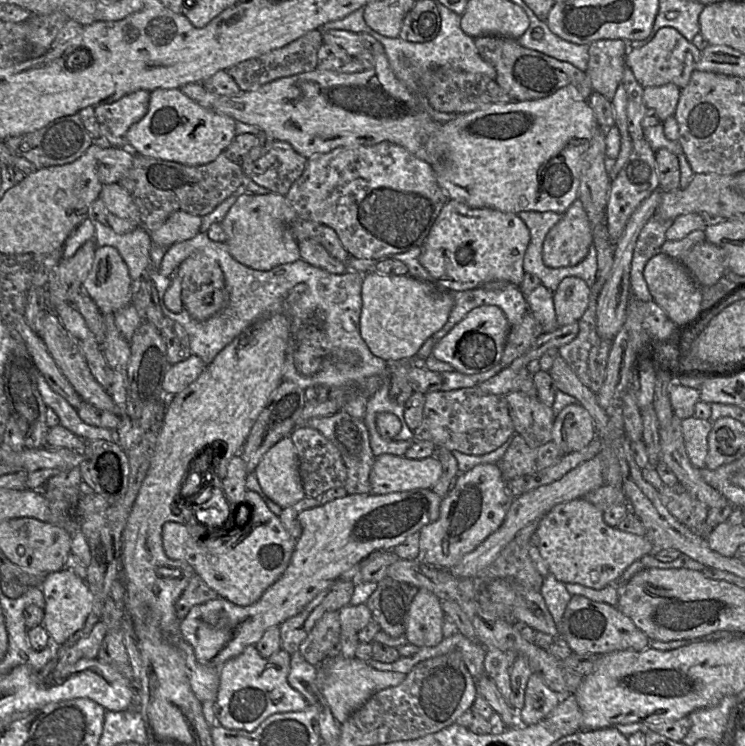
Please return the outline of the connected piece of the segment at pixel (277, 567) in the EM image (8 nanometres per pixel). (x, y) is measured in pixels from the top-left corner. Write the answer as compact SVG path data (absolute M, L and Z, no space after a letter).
M246 490L243 500L244 513L238 513L239 523L235 519L236 529L225 531L208 531L205 538L194 538L184 524L168 521L162 526L162 544L167 557L173 560L184 560L190 564L195 574L199 575L208 587L217 594L236 605L249 606L257 602L264 591L275 583L287 569L296 540L283 527L279 517L272 513L263 498L255 491Z

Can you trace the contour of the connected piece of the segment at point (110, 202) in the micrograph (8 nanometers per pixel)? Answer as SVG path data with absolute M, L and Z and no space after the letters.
M104 184L98 198L106 207L107 225L117 234L126 234L142 227L137 205L120 184Z

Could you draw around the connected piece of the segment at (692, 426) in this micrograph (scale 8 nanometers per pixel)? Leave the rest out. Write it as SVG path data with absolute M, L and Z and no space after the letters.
M692 416L683 419L681 423L687 455L691 463L699 469L706 467L708 434L714 422Z

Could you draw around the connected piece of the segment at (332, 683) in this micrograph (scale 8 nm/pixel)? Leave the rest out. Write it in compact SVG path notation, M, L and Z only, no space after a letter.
M342 655L328 656L328 670L323 683L323 697L340 724L361 707L372 695L389 687L398 686L406 675L401 672L378 671L357 658L346 659Z

